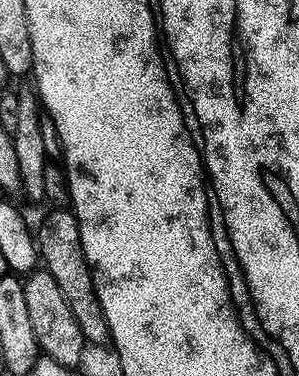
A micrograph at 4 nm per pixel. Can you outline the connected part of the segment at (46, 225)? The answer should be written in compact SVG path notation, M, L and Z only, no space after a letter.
M67 208L50 209L51 213L44 218L37 228L37 256L42 267L57 282L61 294L65 294L65 302L69 302L69 310L73 310L73 318L77 318L77 326L81 326L81 334L86 343L106 344L110 341L109 322L105 322L105 310L101 310L101 302L97 302L97 290L91 277L91 267L81 246L81 230L74 211Z

